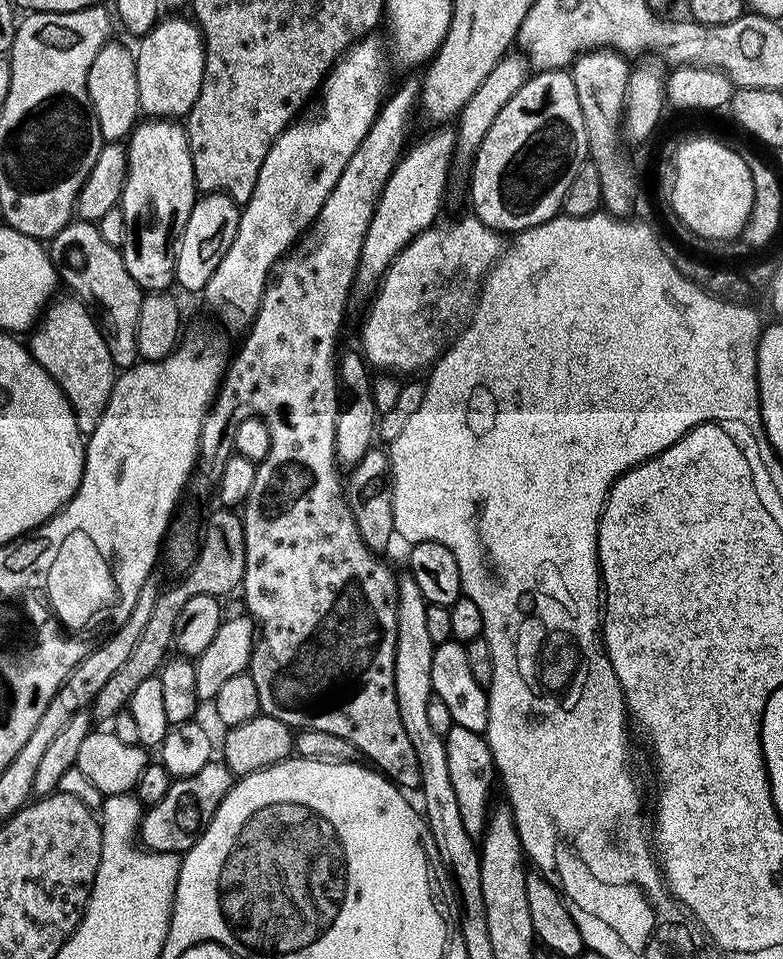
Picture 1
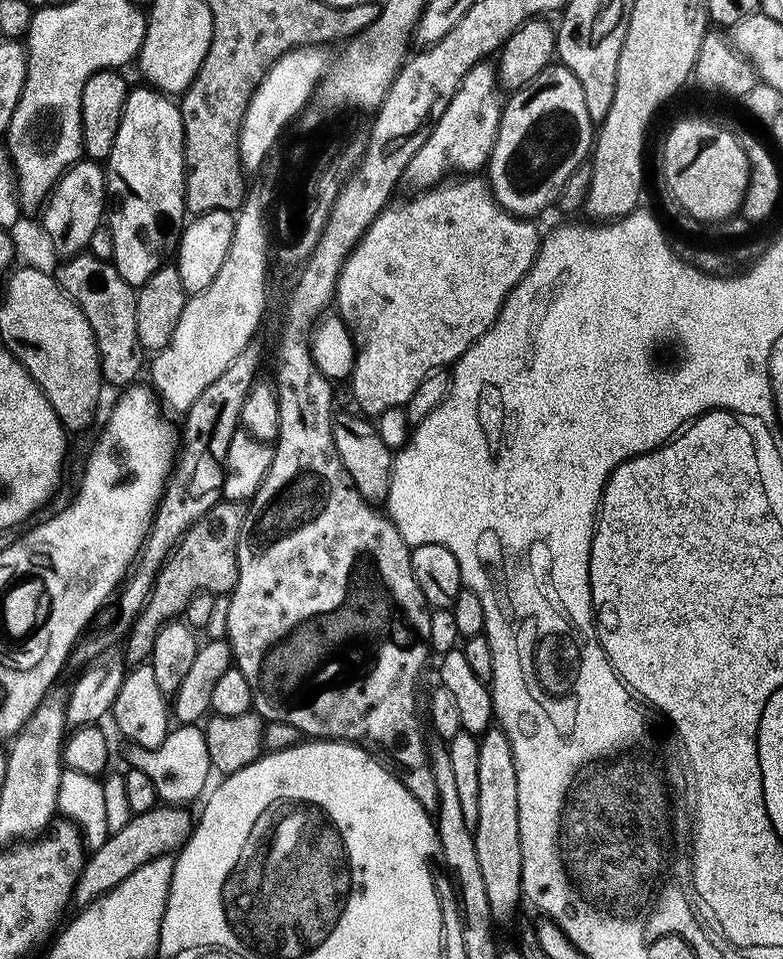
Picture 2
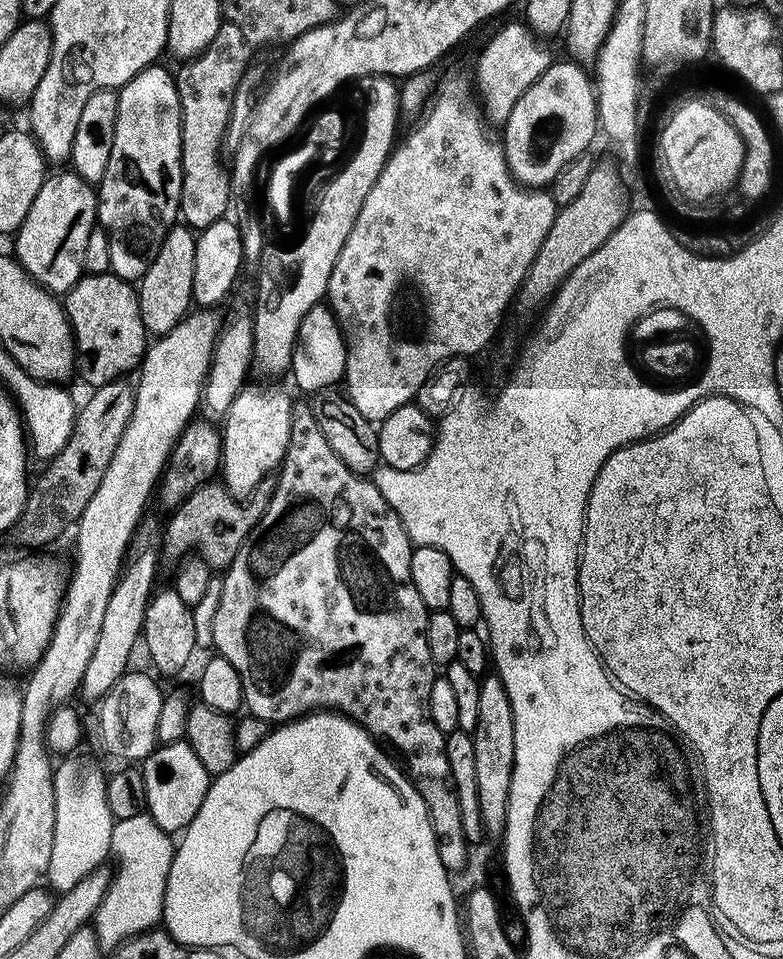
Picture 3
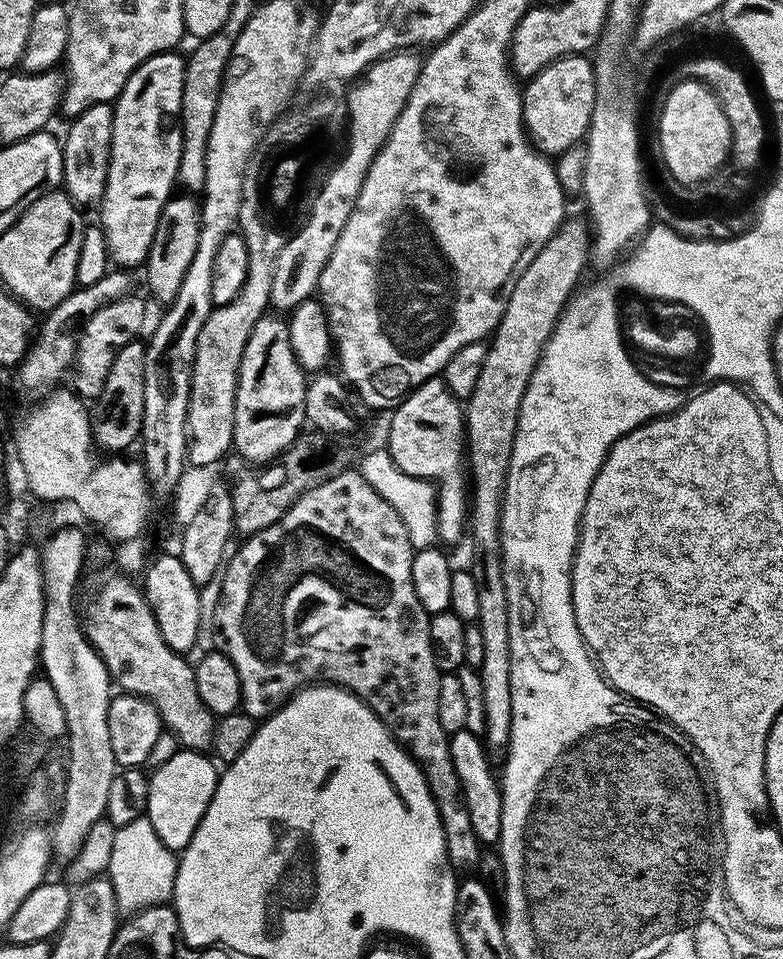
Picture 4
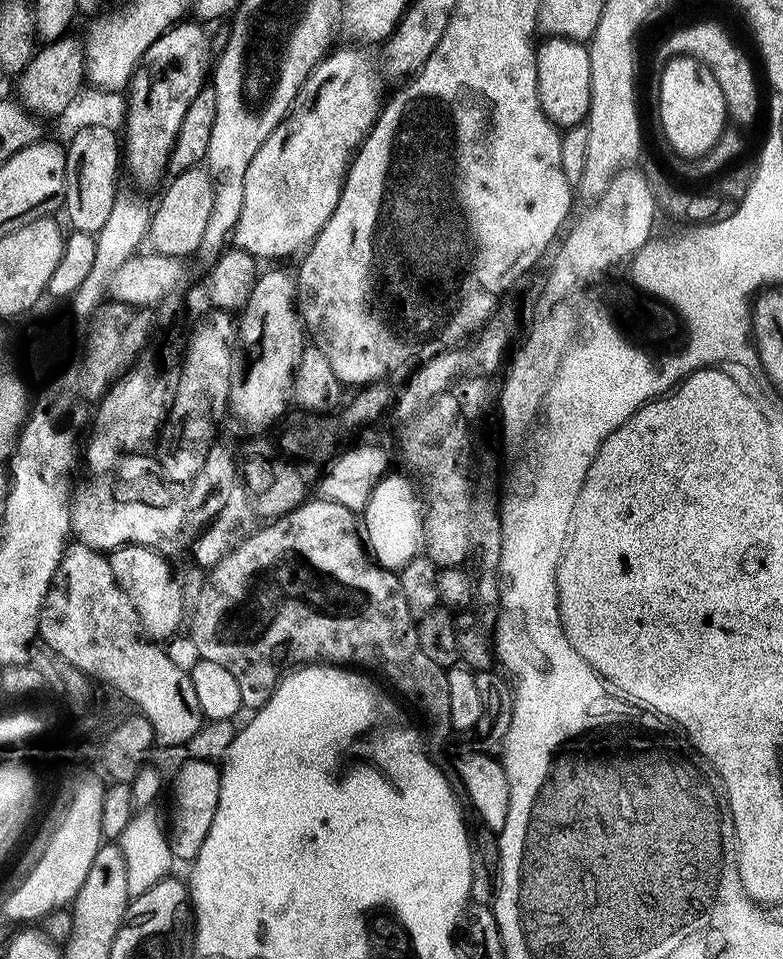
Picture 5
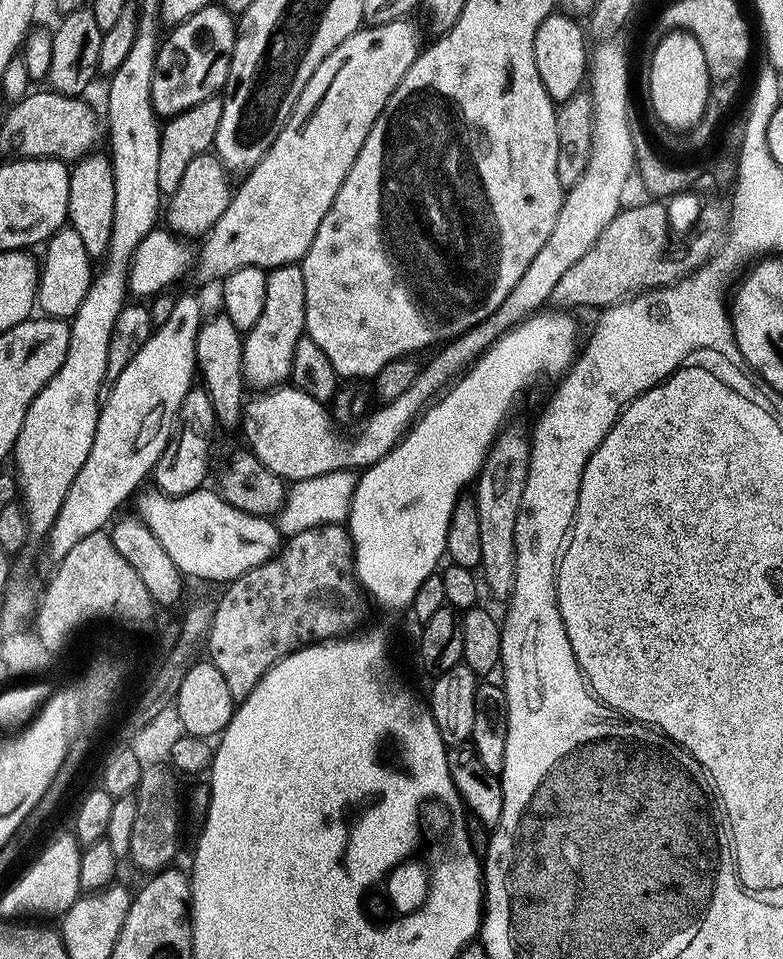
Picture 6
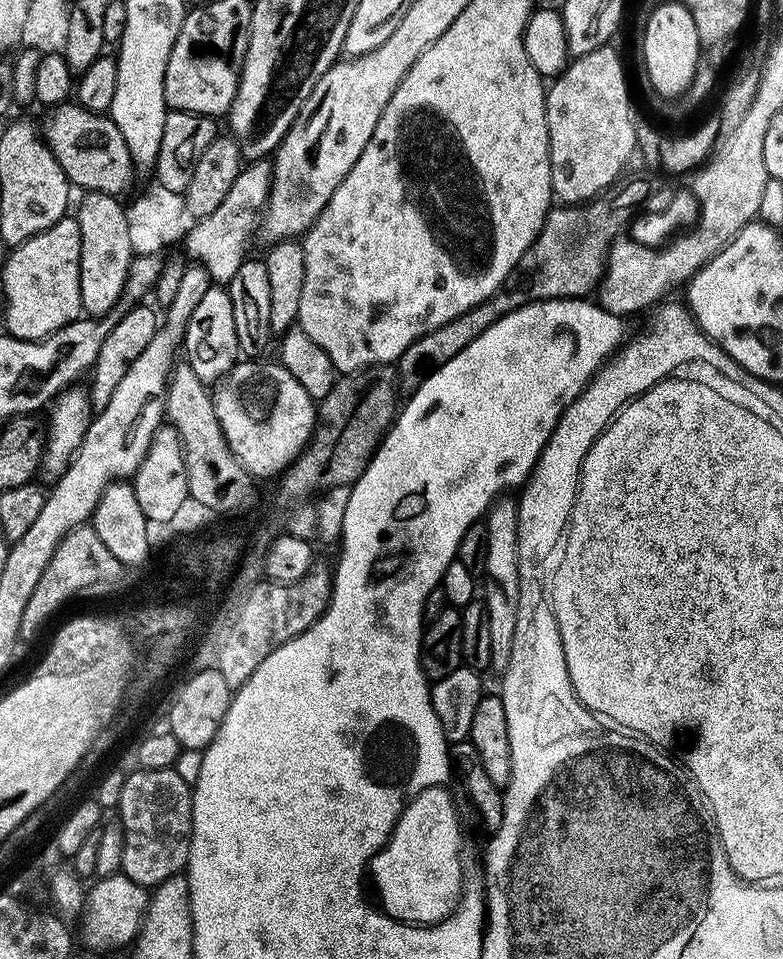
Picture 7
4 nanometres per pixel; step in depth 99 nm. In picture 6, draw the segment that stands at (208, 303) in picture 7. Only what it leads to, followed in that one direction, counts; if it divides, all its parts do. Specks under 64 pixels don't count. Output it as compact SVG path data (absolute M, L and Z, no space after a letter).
M220 314L217 320L212 320L201 327L196 339L196 367L204 391L208 393L212 408L216 412L217 425L232 432L241 427L242 413L246 407L246 381L244 379L244 346L242 332L234 326L227 314Z

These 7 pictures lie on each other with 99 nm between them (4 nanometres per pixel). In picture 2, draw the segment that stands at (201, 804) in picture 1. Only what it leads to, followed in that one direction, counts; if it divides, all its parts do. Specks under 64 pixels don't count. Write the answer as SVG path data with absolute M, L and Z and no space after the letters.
M157 806L149 812L137 812L129 818L126 826L122 826L122 830L111 833L102 846L91 849L76 883L75 903L80 906L92 904L146 862L159 856L179 853L184 843L191 838L194 827L193 813L191 816L188 810L184 806Z

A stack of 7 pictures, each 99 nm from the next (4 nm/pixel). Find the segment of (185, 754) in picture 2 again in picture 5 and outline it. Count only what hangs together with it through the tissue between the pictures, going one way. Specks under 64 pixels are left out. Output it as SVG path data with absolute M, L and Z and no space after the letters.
M194 759L186 762L179 770L173 784L172 781L170 784L173 814L170 818L170 826L168 825L166 839L173 859L178 862L179 860L185 860L185 862L195 860L212 825L221 790L221 769L215 763Z

